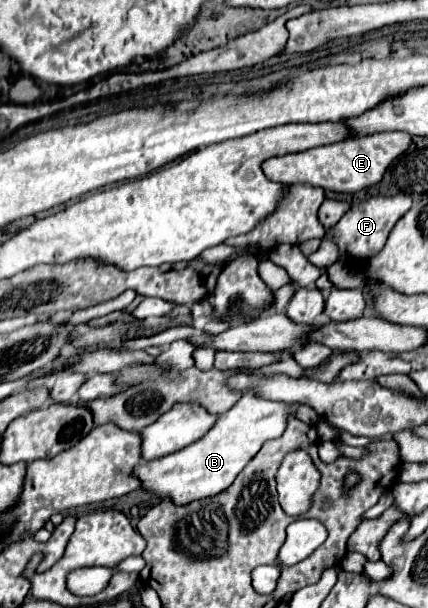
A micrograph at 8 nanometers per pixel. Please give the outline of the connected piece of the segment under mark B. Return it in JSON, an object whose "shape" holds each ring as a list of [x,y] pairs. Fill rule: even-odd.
{"shape":[[[249,391],[229,411],[219,415],[217,423],[205,437],[189,445],[187,449],[165,455],[157,461],[137,465],[135,477],[143,481],[143,487],[147,491],[153,491],[157,497],[169,495],[173,501],[177,501],[177,505],[217,495],[233,483],[239,471],[259,453],[265,441],[283,435],[289,417],[293,417],[295,413],[295,405],[269,401]]]}

